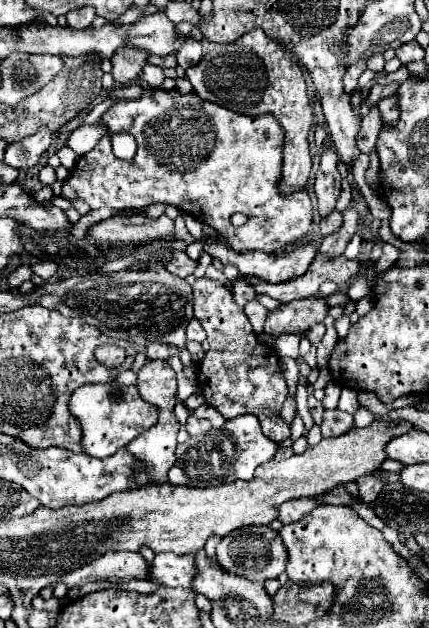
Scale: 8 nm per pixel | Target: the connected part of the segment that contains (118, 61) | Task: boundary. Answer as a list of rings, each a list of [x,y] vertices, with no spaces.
[[[122,45],[114,55],[112,55],[112,77],[116,83],[130,83],[138,79],[138,73],[144,69],[148,63],[148,53],[134,49],[130,45]]]

